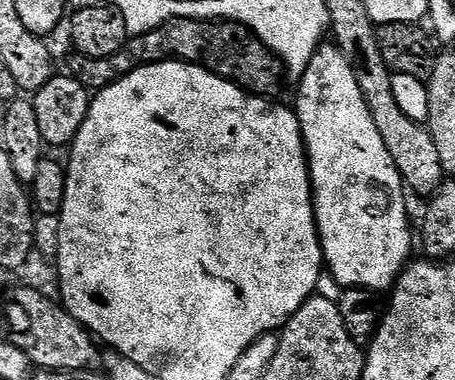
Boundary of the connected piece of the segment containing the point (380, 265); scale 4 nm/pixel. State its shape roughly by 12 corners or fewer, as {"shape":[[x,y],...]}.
{"shape":[[323,43],[296,115],[325,267],[385,293],[411,263],[402,175]]}

